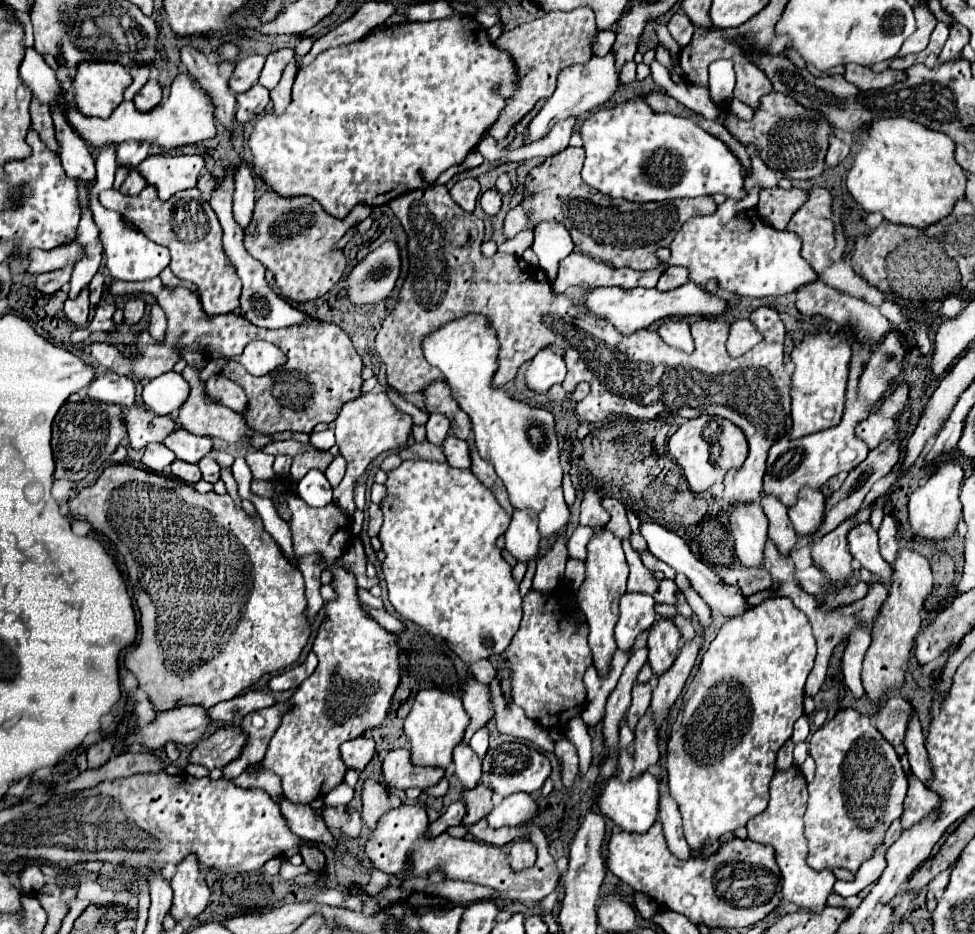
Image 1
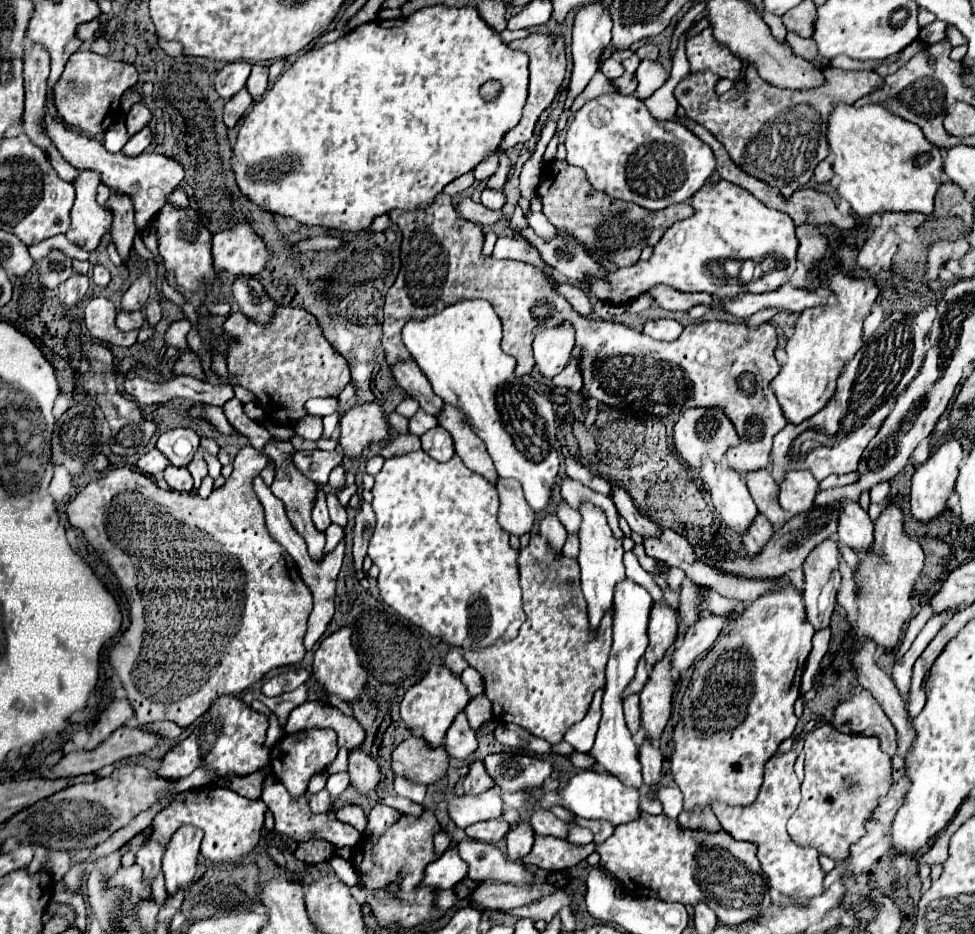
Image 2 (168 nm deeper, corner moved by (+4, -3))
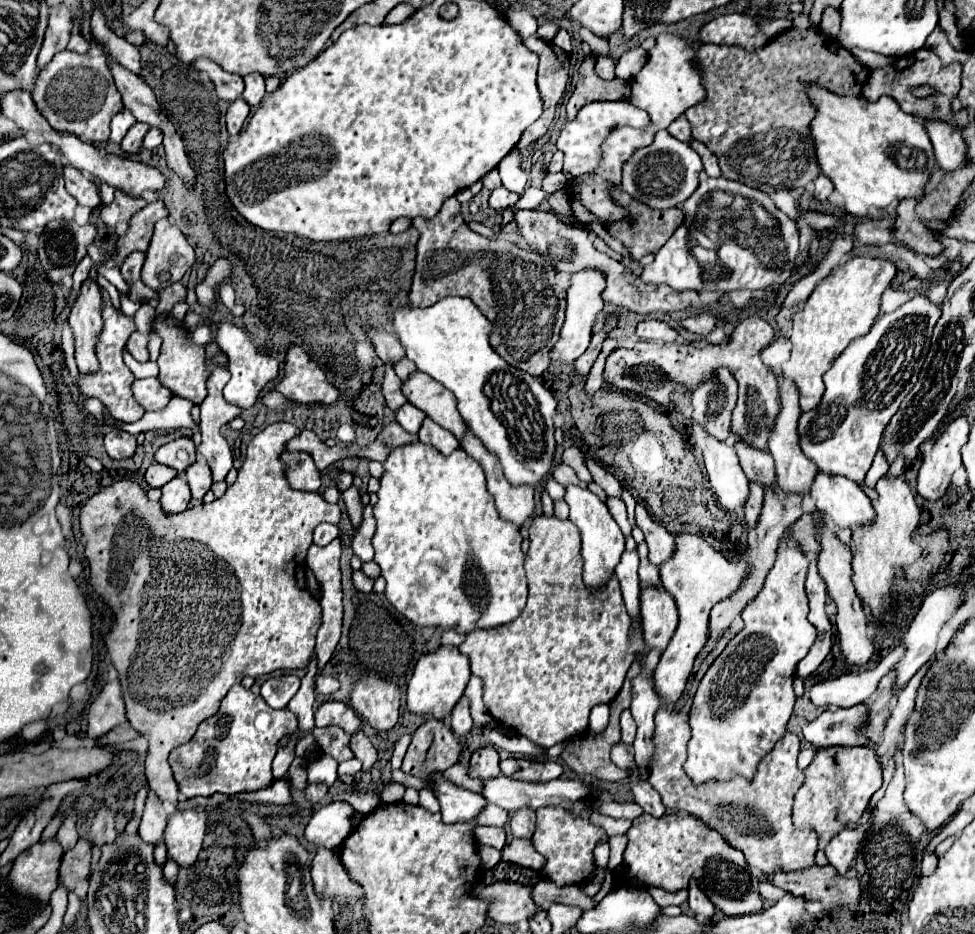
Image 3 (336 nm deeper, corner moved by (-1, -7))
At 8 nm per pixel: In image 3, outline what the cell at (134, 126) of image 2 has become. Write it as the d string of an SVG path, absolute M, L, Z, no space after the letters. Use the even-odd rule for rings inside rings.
M135 122L135 124L129 128L129 132L125 134L125 138L123 138L123 142L121 142L121 148L123 148L125 152L129 152L129 154L137 152L137 150L141 148L141 142L143 142L143 136L147 134L147 130L149 130L147 124Z

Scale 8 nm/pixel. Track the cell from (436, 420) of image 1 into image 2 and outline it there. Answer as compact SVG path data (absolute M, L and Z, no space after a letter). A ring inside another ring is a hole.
M420 408L412 418L408 418L408 430L410 430L412 434L416 434L416 436L422 436L426 430L430 430L430 428L434 428L434 426L438 426L436 418L430 416L430 414L426 414L422 408Z

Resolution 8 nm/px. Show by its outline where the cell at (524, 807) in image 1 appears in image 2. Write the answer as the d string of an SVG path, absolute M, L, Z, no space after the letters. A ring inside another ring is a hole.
M490 788L478 796L450 796L448 798L448 814L452 822L460 828L466 828L482 820L500 818L502 810L504 810L504 802L496 788Z

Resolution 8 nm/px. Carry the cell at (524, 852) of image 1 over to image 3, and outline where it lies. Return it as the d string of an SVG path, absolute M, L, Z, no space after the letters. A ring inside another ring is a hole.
M513 812L509 820L511 832L519 840L531 840L535 834L535 812Z

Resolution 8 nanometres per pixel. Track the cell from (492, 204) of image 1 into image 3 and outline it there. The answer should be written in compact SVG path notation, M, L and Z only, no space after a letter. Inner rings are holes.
M497 188L491 192L491 198L489 198L489 206L493 210L505 210L505 208L513 208L519 200L519 194L515 192L509 192L507 188Z

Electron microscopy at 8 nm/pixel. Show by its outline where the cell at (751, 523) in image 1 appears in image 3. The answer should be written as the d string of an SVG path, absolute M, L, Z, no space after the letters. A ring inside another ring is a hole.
M707 436L703 458L719 506L725 512L741 512L749 498L749 480L743 476L733 444Z

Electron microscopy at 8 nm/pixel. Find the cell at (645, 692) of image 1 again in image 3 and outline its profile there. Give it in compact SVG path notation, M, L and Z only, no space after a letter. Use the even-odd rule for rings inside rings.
M625 710L625 712L621 714L621 740L623 740L625 744L633 744L635 734L637 734L637 724L635 724L631 712Z

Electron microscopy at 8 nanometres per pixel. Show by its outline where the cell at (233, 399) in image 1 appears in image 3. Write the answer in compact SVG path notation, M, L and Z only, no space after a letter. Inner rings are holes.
M157 198L153 202L149 202L133 220L131 226L127 230L125 236L119 238L117 242L117 250L115 254L111 254L111 260L107 262L111 268L121 268L121 262L133 252L133 250L147 250L149 242L153 238L153 230L155 230L155 222L159 218L169 218L169 210L167 206Z

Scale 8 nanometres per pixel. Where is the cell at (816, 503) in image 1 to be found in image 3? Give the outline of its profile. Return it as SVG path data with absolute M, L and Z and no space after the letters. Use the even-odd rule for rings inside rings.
M785 384L781 386L781 404L783 404L783 412L779 412L779 420L775 422L775 432L771 434L771 456L775 460L775 470L777 470L777 484L783 492L793 492L799 496L807 496L811 484L815 482L817 476L817 466L811 464L811 460L807 460L803 456L803 452L799 452L799 442L795 436L795 428L797 428L797 420L801 416L799 412L799 396L793 384Z

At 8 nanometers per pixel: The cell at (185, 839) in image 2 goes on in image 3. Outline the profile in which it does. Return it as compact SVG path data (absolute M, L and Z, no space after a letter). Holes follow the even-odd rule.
M175 810L169 816L165 830L167 856L181 868L189 868L195 864L207 830L207 812L203 810Z

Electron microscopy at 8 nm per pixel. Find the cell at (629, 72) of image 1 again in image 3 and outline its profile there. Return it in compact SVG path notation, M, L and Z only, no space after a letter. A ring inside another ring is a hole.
M597 58L595 62L595 74L603 80L613 80L615 78L615 60L613 58Z

